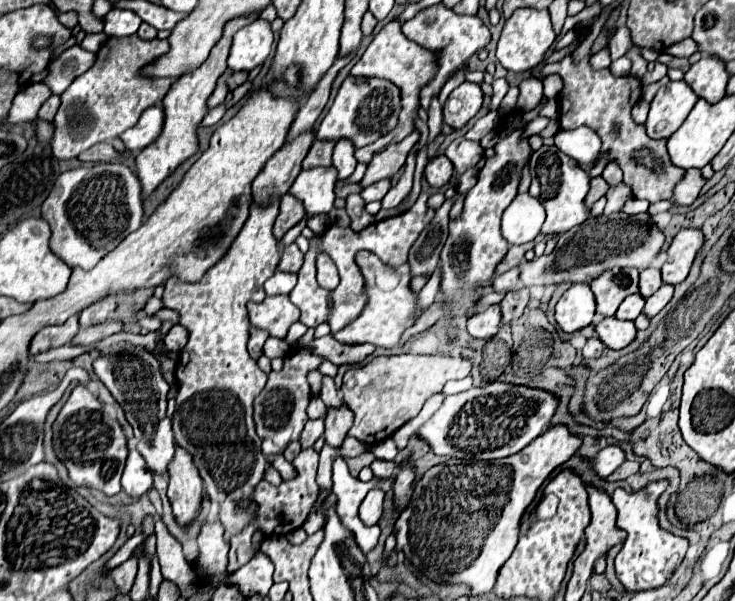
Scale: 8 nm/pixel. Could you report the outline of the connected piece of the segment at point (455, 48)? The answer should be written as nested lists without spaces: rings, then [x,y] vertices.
[[[444,5],[428,7],[426,13],[418,13],[412,21],[404,23],[402,33],[404,33],[410,41],[418,43],[420,47],[424,47],[424,49],[430,47],[434,53],[442,47],[442,59],[440,59],[440,67],[438,67],[436,75],[432,77],[432,81],[428,81],[428,85],[424,85],[424,87],[420,89],[420,105],[424,107],[424,109],[428,109],[432,95],[440,93],[440,89],[442,89],[446,77],[448,77],[456,67],[460,67],[462,61],[466,61],[470,55],[478,53],[478,51],[480,51],[482,47],[486,47],[488,41],[490,41],[490,31],[488,31],[488,27],[486,27],[478,17],[456,15],[452,9],[446,9]]]

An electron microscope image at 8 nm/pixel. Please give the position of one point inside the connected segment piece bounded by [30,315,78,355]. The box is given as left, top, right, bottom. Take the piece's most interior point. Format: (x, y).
(57, 335)

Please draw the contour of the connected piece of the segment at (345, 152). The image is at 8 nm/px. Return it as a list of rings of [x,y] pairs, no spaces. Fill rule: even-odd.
[[[340,139],[340,143],[336,143],[332,154],[332,165],[334,165],[336,171],[338,171],[338,181],[348,179],[348,177],[354,173],[356,163],[358,163],[358,161],[354,159],[352,143]]]

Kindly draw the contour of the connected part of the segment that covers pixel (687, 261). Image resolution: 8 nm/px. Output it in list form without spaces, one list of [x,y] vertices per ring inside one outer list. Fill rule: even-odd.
[[[682,229],[676,233],[672,245],[668,247],[666,263],[662,265],[662,281],[678,285],[688,277],[690,265],[704,243],[704,235],[698,229]]]

